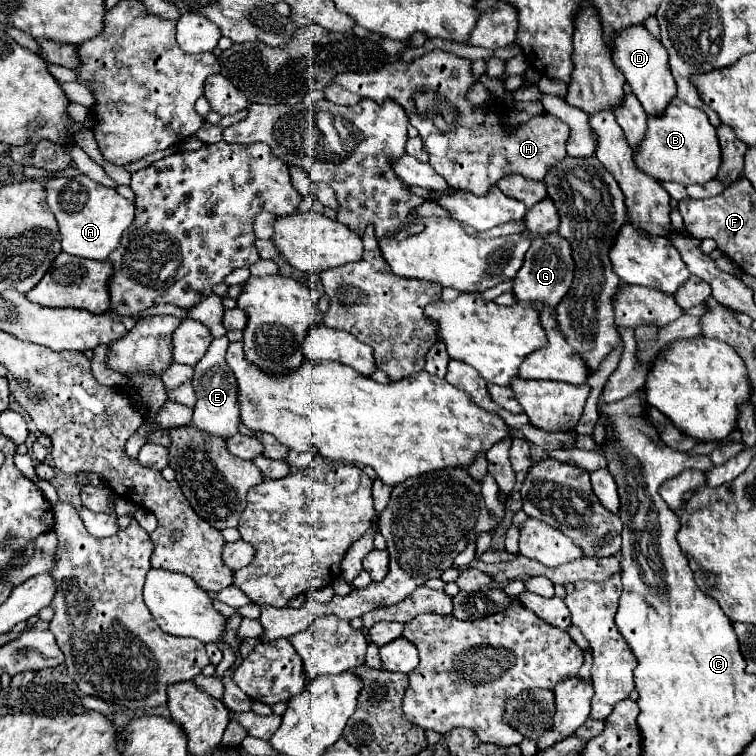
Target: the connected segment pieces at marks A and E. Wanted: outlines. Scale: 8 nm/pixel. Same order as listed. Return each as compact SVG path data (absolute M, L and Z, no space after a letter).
M84 174L72 178L54 176L46 182L46 192L46 202L60 228L62 250L72 256L108 260L108 256L118 248L118 242L126 228L130 228L134 222L134 202L122 198L112 188L100 186Z
M216 338L206 356L194 366L194 392L196 392L196 406L194 406L194 418L192 424L200 430L206 430L210 434L230 438L238 432L238 382L234 382L234 374L230 366L226 366L226 348L228 348L228 338Z

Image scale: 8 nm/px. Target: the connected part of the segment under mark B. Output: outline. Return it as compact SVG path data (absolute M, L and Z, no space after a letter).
M674 98L668 104L664 116L648 118L648 132L634 160L642 172L660 182L678 182L682 186L690 186L706 184L718 176L722 166L722 152L716 128L710 124L708 116L700 108Z

